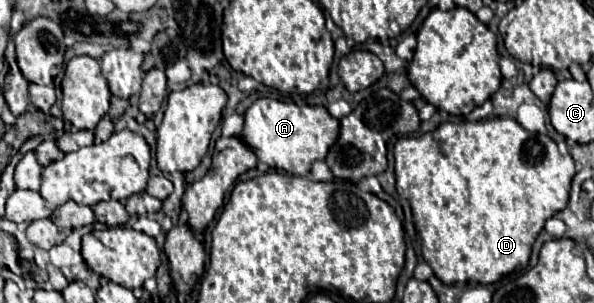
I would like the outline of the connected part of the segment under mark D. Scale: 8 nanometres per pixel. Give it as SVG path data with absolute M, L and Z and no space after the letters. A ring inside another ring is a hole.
M490 118L490 120L480 120L480 122L444 122L434 132L422 134L420 138L400 138L394 146L394 159L396 190L410 203L414 226L420 234L422 258L430 264L436 278L440 278L444 284L456 284L456 282L468 282L468 280L474 280L478 284L492 284L514 270L526 268L530 252L532 252L532 244L536 236L540 234L540 230L544 228L544 222L552 218L556 212L566 208L570 182L572 182L572 176L576 174L576 164L570 154L560 154L552 138L548 138L546 134L524 130L514 118Z

